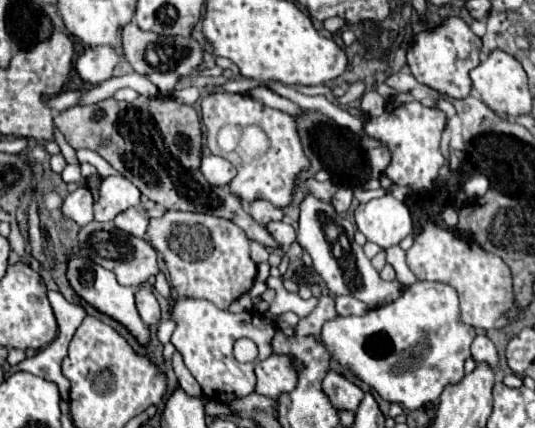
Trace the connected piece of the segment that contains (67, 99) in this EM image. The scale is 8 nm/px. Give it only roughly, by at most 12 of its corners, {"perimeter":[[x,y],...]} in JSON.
{"perimeter":[[61,92],[47,100],[49,108],[67,110],[83,92]]}

